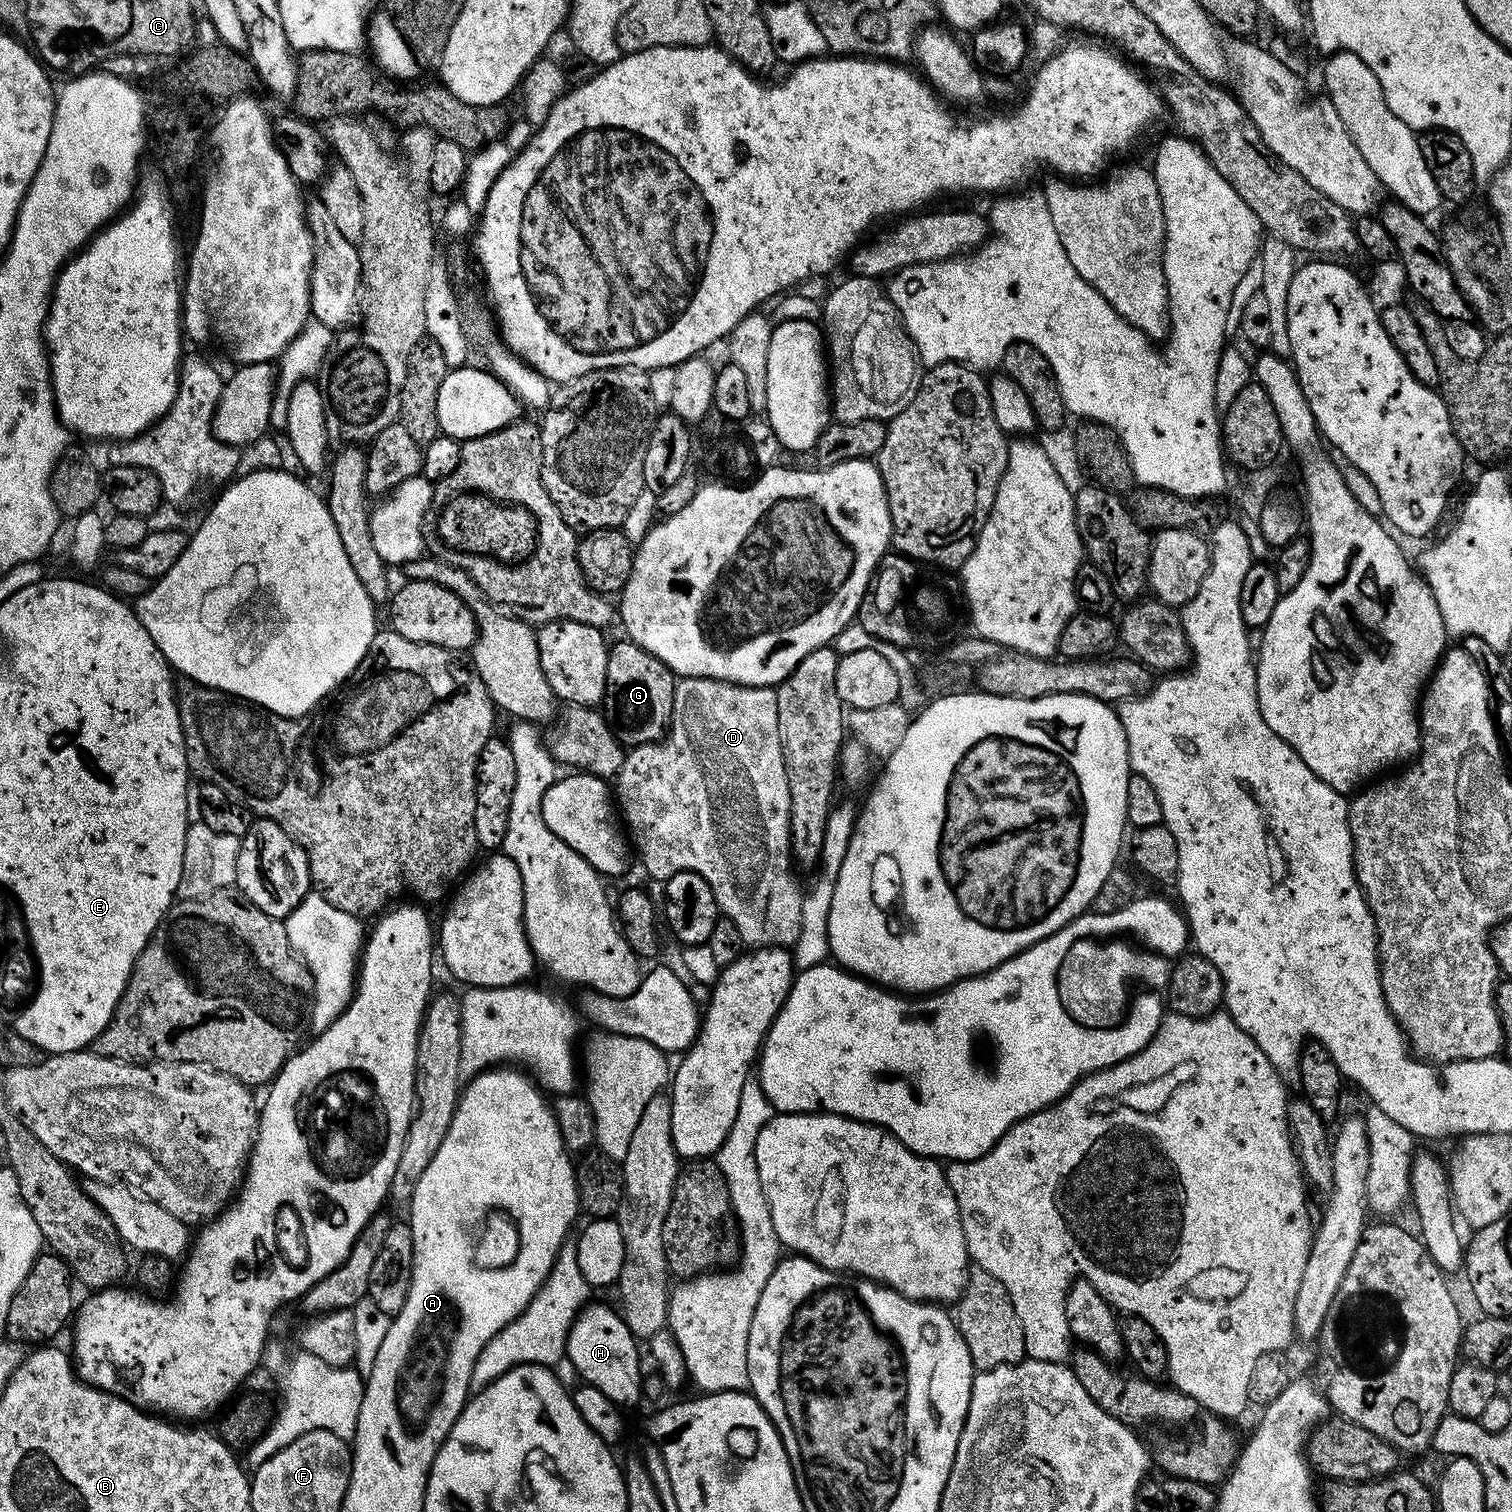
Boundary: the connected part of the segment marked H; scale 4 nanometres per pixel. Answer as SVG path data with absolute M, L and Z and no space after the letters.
M595 1302L581 1308L568 1332L566 1360L576 1367L583 1383L593 1384L618 1406L624 1406L627 1400L640 1400L642 1396L640 1352L636 1349L638 1337L632 1333L630 1326L626 1326L623 1315L612 1308Z

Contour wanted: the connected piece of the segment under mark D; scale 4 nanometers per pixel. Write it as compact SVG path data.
M705 676L679 677L674 686L674 710L672 720L668 723L667 736L654 744L643 744L631 749L625 755L620 771L614 777L614 783L616 783L614 796L618 801L618 812L624 820L628 819L626 828L630 833L631 843L637 853L640 851L640 860L644 863L645 870L657 882L669 880L676 872L702 874L702 878L710 882L710 890L714 890L716 907L722 913L723 919L734 922L734 926L738 926L745 945L752 948L788 948L795 945L802 926L802 902L805 893L802 888L800 892L800 884L796 881L797 869L792 859L790 786L782 758L782 742L778 742L778 698L775 687L751 688L745 684L731 684L725 680L715 680Z

